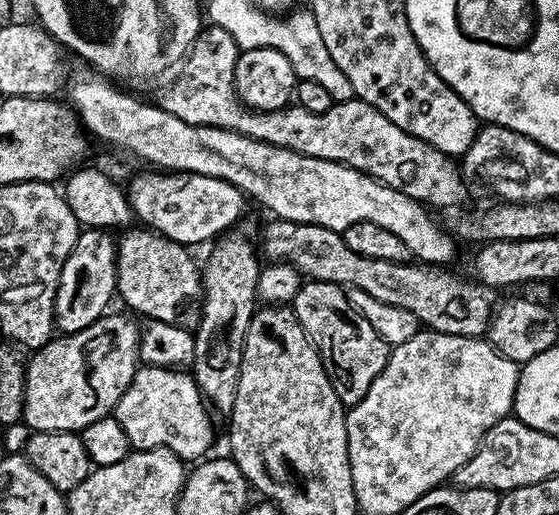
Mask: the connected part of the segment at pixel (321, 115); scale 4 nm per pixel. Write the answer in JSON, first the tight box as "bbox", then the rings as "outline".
{"bbox":[157,26,464,210],"outline":[[[218,26],[210,27],[204,27],[195,37],[191,51],[187,53],[174,73],[176,76],[159,92],[159,97],[157,97],[159,107],[173,114],[173,118],[181,118],[181,122],[189,122],[193,126],[213,126],[230,132],[239,132],[243,136],[266,144],[288,148],[302,156],[325,158],[344,164],[367,176],[372,176],[382,184],[388,184],[390,188],[395,188],[398,192],[404,192],[406,196],[418,200],[424,206],[436,208],[435,210],[454,208],[462,201],[459,199],[463,196],[462,178],[464,177],[456,161],[446,156],[441,150],[421,142],[421,138],[413,138],[413,134],[401,130],[401,126],[393,126],[393,122],[389,122],[389,118],[385,118],[381,110],[369,106],[363,100],[343,98],[332,103],[331,108],[324,112],[307,112],[298,106],[288,106],[277,112],[257,112],[248,108],[235,94],[235,67],[241,49],[231,37],[230,32]]]}

